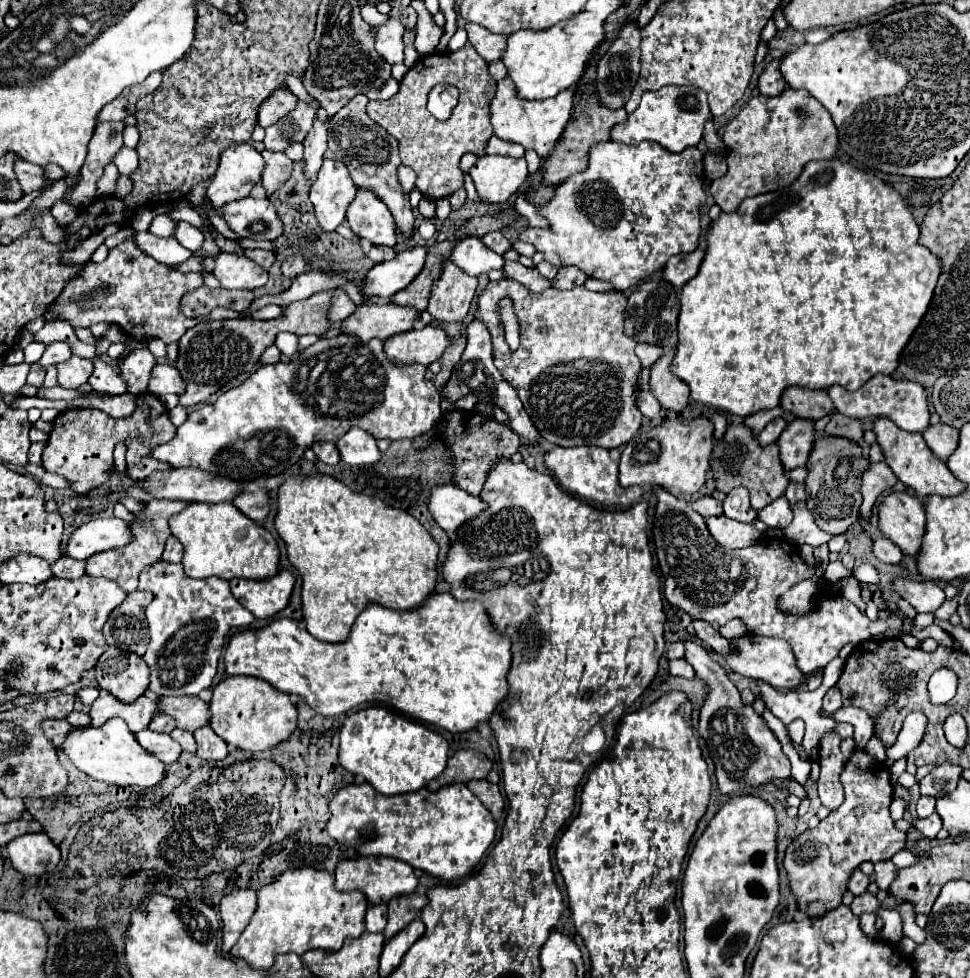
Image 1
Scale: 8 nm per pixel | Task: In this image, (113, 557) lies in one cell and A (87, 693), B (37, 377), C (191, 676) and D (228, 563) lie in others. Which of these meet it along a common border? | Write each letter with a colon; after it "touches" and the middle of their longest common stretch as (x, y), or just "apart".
A: apart
B: apart
C: touches (142, 569)
D: touches (174, 516)

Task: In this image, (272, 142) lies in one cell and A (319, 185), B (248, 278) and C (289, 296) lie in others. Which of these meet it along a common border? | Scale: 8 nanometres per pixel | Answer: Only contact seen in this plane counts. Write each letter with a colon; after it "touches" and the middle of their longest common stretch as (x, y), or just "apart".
A: apart
B: apart
C: apart

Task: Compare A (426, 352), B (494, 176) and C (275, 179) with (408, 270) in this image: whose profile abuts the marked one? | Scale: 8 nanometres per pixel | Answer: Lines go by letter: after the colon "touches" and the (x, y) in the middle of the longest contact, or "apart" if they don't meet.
A: apart
B: apart
C: apart

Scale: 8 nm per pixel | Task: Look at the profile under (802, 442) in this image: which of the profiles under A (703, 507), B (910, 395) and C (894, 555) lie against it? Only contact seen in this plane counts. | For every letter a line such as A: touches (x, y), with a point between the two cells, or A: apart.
A: apart
B: apart
C: apart

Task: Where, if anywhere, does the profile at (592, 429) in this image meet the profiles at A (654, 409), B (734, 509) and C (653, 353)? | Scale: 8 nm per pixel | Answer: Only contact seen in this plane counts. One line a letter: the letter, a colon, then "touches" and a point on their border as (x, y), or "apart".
A: touches (638, 406)
B: apart
C: touches (637, 356)

